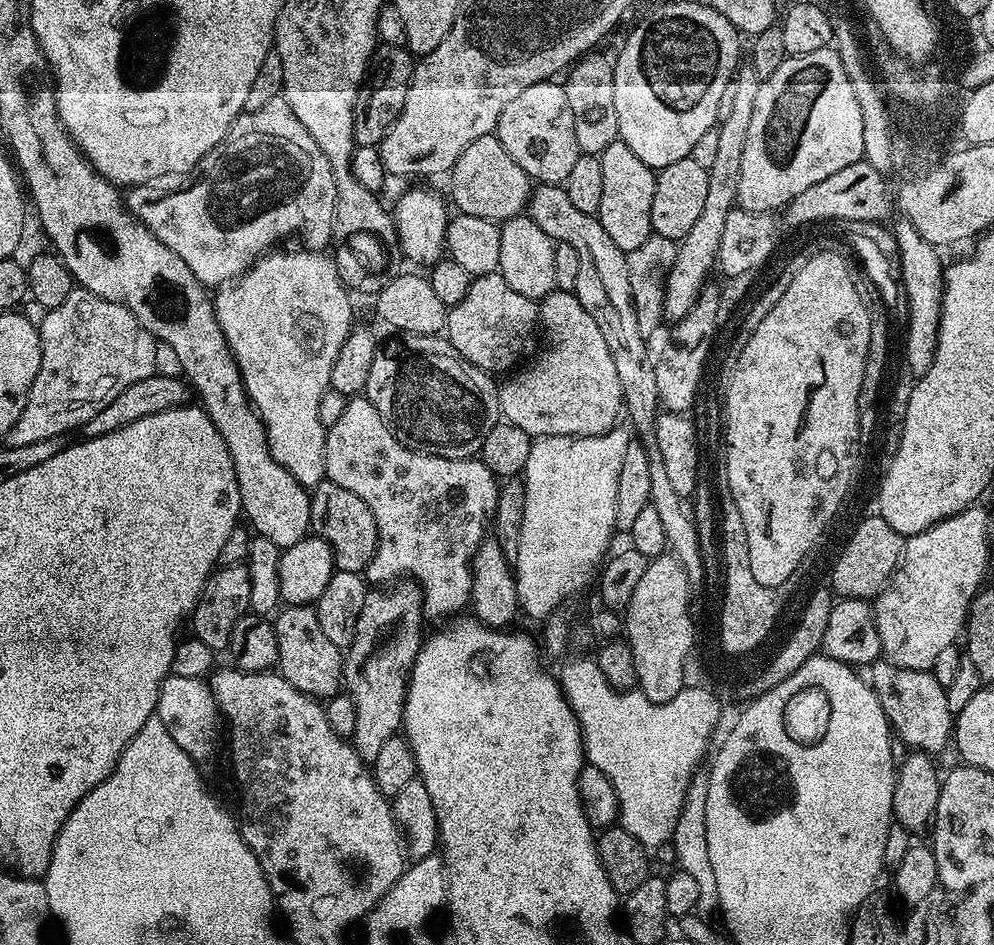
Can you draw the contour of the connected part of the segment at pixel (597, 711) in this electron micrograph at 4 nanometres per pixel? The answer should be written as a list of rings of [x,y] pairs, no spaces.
[[[685,685],[668,703],[652,703],[639,690],[626,690],[624,704],[584,704],[578,706],[576,717],[584,742],[587,761],[598,766],[614,786],[619,798],[620,826],[633,834],[647,848],[655,848],[669,841],[689,785],[693,781],[694,766],[706,752],[708,742],[724,710],[716,706],[710,694]]]

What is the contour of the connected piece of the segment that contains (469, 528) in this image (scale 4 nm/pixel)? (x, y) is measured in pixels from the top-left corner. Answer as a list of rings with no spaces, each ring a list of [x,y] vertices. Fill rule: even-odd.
[[[361,394],[351,397],[345,403],[342,416],[338,418],[338,422],[327,425],[324,433],[324,475],[327,479],[338,482],[338,486],[351,490],[353,494],[358,494],[358,498],[362,498],[362,502],[366,502],[366,506],[372,511],[376,523],[377,538],[376,556],[369,562],[366,569],[366,580],[369,585],[384,586],[397,578],[411,578],[418,585],[420,591],[424,593],[423,609],[429,617],[444,616],[443,618],[448,618],[453,614],[463,613],[469,607],[472,598],[472,559],[475,552],[479,550],[480,544],[486,539],[486,533],[490,528],[490,517],[496,509],[500,492],[497,477],[493,476],[490,469],[479,458],[469,458],[467,460],[442,458],[441,456],[431,456],[425,452],[415,452],[409,448],[403,448],[398,442],[398,438],[394,438],[394,434],[390,434],[386,422],[382,422],[378,410],[374,410],[374,406],[369,402],[368,397]]]

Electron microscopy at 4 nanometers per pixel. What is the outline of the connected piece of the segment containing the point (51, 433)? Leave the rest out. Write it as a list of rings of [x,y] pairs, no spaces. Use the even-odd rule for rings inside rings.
[[[73,287],[70,298],[62,302],[62,306],[47,309],[44,320],[38,325],[42,342],[42,366],[38,366],[38,374],[30,386],[30,394],[26,398],[26,406],[22,406],[22,414],[18,414],[18,422],[10,426],[3,443],[7,446],[31,446],[34,442],[46,442],[46,438],[64,436],[84,425],[98,414],[126,386],[134,382],[142,382],[142,378],[156,372],[154,366],[154,350],[157,339],[151,336],[136,320],[136,316],[123,304],[115,304],[113,300],[102,298],[85,288]]]

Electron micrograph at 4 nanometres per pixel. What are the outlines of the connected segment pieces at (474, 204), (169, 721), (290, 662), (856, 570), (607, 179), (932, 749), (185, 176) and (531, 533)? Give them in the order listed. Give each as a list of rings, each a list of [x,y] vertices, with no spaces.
[[[493,134],[478,138],[478,142],[470,142],[462,154],[458,154],[458,162],[454,162],[450,173],[448,188],[452,191],[451,203],[456,203],[457,213],[474,214],[474,218],[486,218],[503,222],[512,216],[521,215],[527,209],[534,187],[526,170],[502,150],[502,142]]]
[[[169,675],[160,686],[160,700],[156,703],[155,715],[164,723],[166,730],[170,730],[170,738],[174,738],[174,742],[186,750],[191,760],[203,762],[215,754],[222,717],[211,687],[203,679]]]
[[[289,604],[281,607],[274,616],[278,658],[276,659],[280,675],[307,696],[331,698],[341,691],[344,674],[345,653],[326,634],[322,634],[322,625],[318,622],[315,607],[306,604]]]
[[[877,514],[874,517],[864,516],[860,524],[856,526],[850,542],[846,543],[846,548],[839,559],[839,567],[835,569],[835,581],[837,597],[858,598],[859,600],[871,601],[879,596],[880,591],[888,585],[888,580],[896,570],[896,565],[900,563],[900,555],[904,553],[905,537],[890,526]]]
[[[616,139],[599,155],[602,166],[602,198],[598,213],[602,230],[625,254],[642,246],[649,236],[653,235],[650,206],[654,206],[654,186],[656,172],[630,150],[621,139]]]
[[[881,658],[870,666],[870,672],[872,689],[876,692],[878,702],[882,702],[882,710],[899,743],[901,740],[902,743],[909,744],[909,749],[929,754],[937,754],[936,752],[942,751],[947,744],[949,747],[954,714],[950,706],[946,706],[945,688],[934,679],[931,671],[906,670]]]
[[[283,95],[270,98],[270,102],[266,102],[266,106],[262,106],[257,112],[241,112],[230,126],[230,130],[222,138],[222,142],[218,142],[218,146],[214,146],[214,150],[210,150],[190,171],[178,174],[162,174],[162,178],[150,178],[150,182],[131,185],[126,192],[127,211],[131,212],[144,227],[151,230],[174,254],[178,254],[178,258],[182,258],[182,262],[186,262],[186,266],[190,266],[194,278],[198,278],[200,284],[212,290],[219,289],[225,284],[231,284],[237,276],[242,275],[247,268],[257,263],[269,249],[276,246],[271,246],[271,244],[276,244],[279,240],[294,235],[295,232],[304,239],[303,247],[305,249],[327,249],[327,244],[331,245],[334,240],[332,226],[335,205],[336,179],[330,170],[330,162],[326,158],[326,154],[322,154],[322,150],[318,150],[318,142],[314,142],[314,138],[310,138],[306,126],[302,126],[302,122],[298,122],[298,118],[294,118],[294,110],[290,110]]]
[[[615,426],[596,437],[554,436],[533,441],[530,458],[526,458],[526,466],[522,471],[525,510],[522,514],[521,542],[514,563],[517,598],[524,616],[551,617],[555,613],[552,611],[563,600],[582,591],[591,580],[593,583],[609,551],[608,543],[616,532],[614,502],[618,496],[618,473],[631,439],[631,433],[626,428]]]

